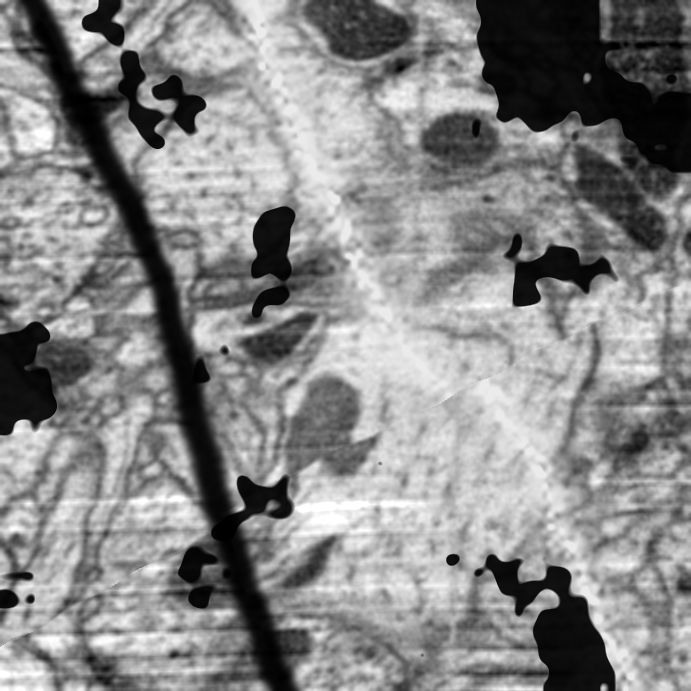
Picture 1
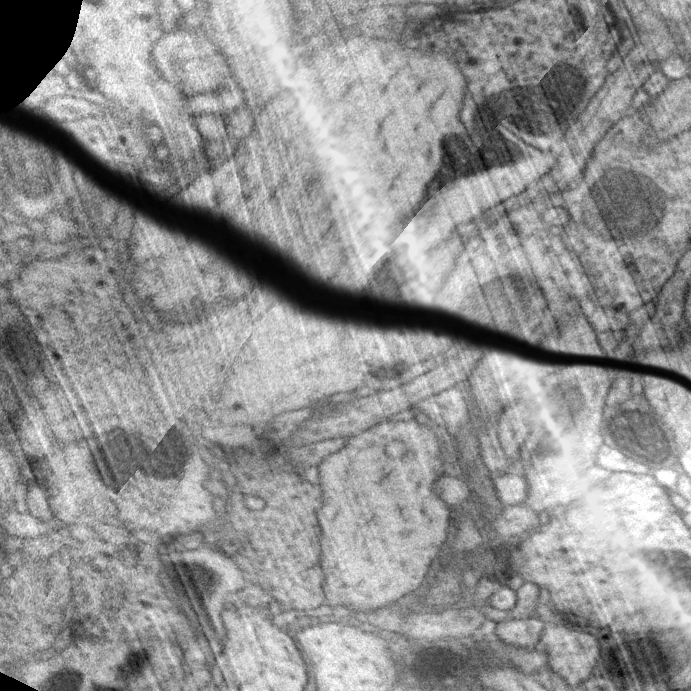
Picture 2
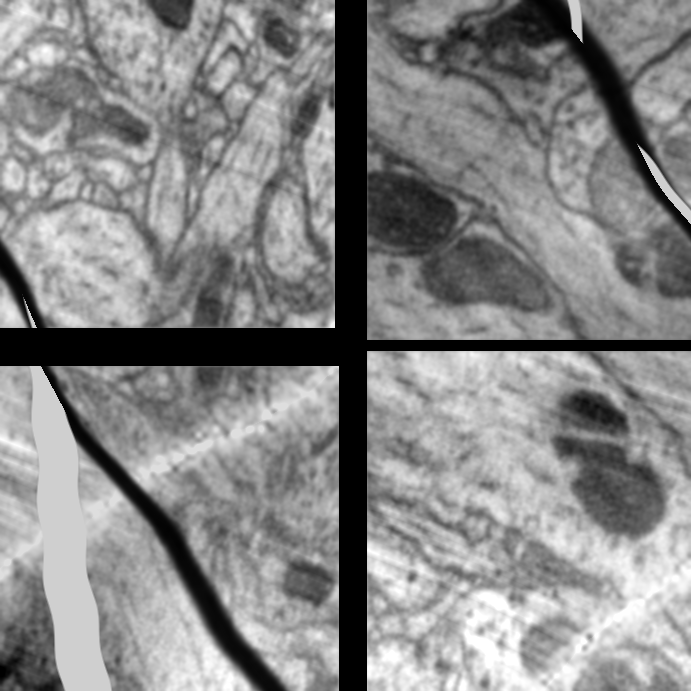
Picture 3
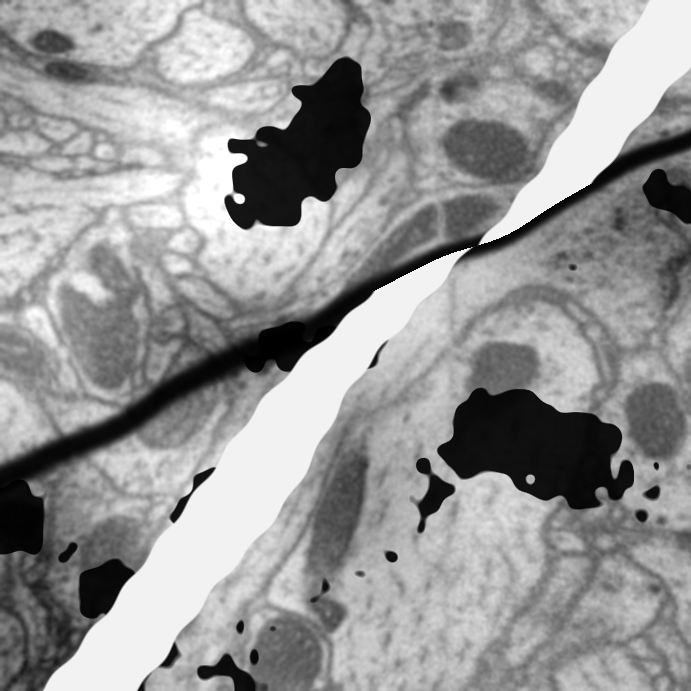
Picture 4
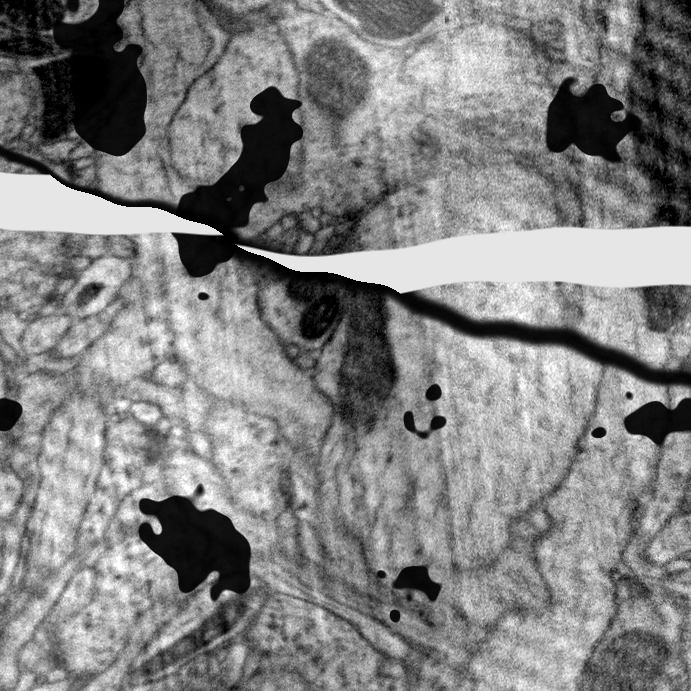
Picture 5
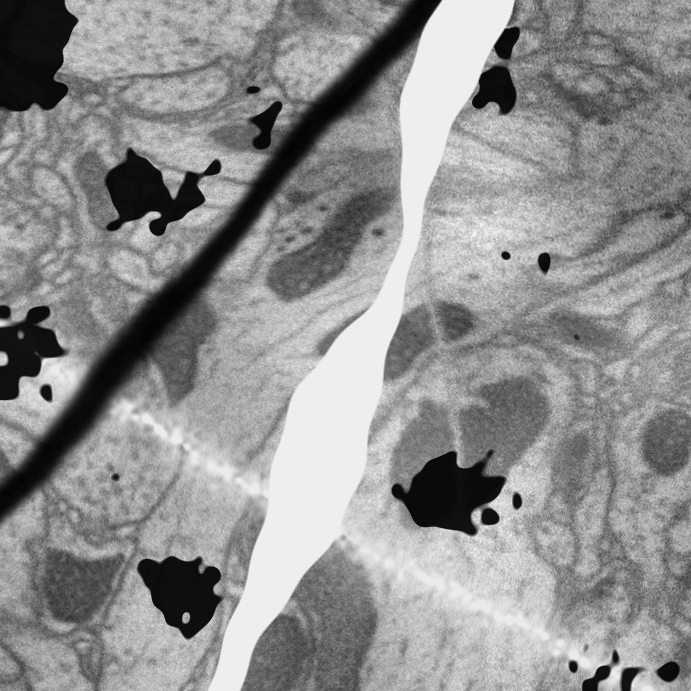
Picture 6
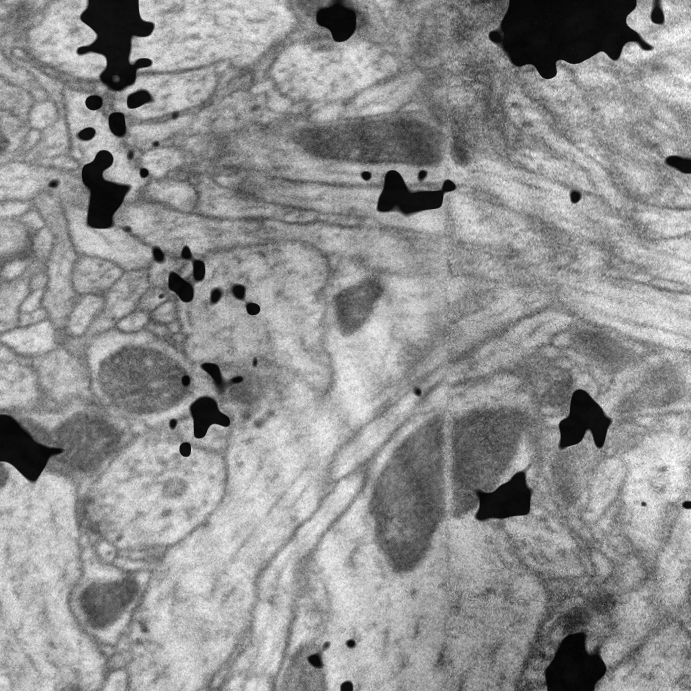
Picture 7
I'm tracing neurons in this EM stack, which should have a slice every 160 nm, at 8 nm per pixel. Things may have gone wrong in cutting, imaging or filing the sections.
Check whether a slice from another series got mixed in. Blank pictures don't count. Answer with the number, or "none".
none

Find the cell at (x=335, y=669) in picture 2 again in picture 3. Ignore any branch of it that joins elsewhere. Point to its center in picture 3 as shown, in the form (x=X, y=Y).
(x=289, y=252)

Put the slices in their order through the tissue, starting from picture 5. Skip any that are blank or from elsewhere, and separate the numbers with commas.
5, 1, 2, 4, 3, 6, 7

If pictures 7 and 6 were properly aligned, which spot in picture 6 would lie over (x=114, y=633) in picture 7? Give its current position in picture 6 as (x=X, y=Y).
(x=97, y=621)

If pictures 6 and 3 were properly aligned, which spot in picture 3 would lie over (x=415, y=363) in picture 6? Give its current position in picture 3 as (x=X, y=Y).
(x=667, y=417)

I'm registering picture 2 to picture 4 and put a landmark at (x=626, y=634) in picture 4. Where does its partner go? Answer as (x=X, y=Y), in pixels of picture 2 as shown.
(x=213, y=14)

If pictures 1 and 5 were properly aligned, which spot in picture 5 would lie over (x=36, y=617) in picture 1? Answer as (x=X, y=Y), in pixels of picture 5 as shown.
(x=31, y=614)

